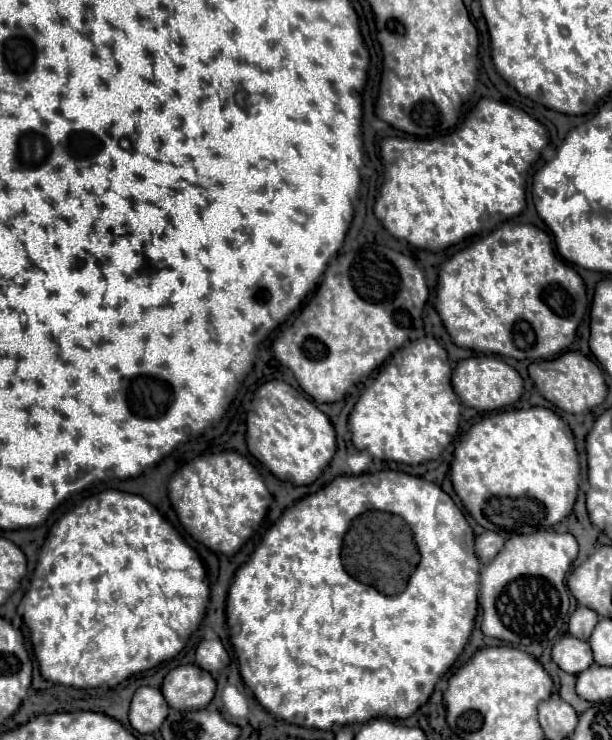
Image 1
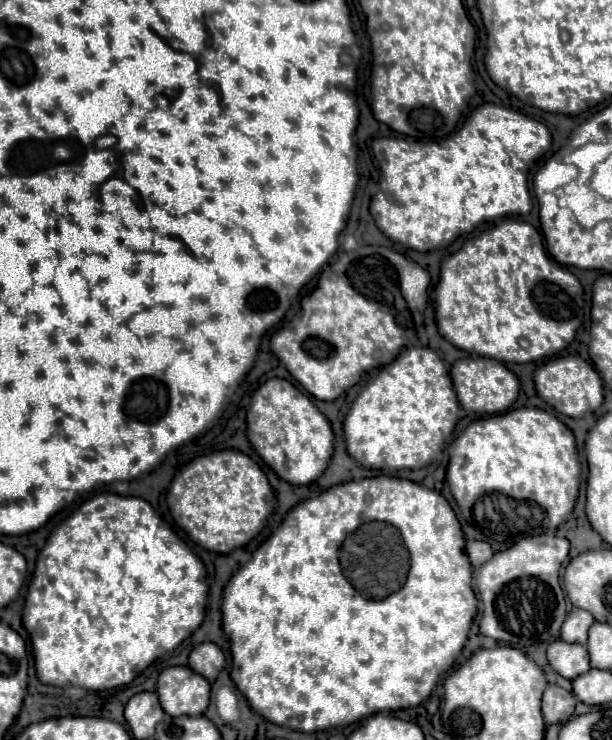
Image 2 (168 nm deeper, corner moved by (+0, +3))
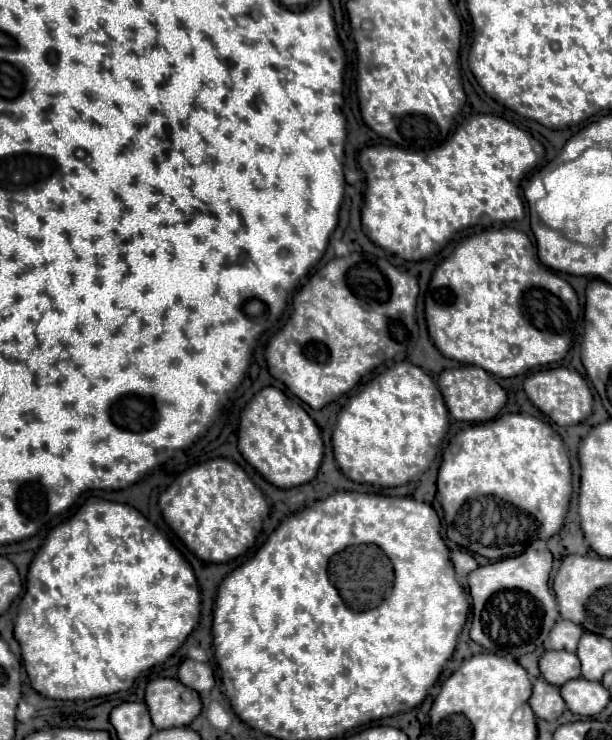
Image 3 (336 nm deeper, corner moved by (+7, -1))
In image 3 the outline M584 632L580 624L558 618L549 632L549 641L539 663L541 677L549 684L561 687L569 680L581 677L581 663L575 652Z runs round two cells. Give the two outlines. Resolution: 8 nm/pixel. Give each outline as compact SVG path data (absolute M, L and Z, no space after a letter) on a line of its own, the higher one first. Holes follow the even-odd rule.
M559 617L552 632L549 632L547 647L556 651L564 650L575 653L584 632L584 628L581 628L580 624Z
M546 647L540 657L539 669L541 677L549 684L563 686L569 680L581 677L581 663L576 653L564 650L552 650Z

